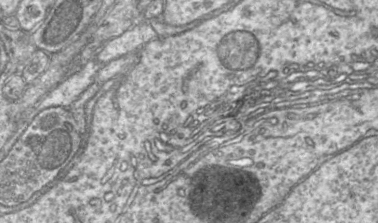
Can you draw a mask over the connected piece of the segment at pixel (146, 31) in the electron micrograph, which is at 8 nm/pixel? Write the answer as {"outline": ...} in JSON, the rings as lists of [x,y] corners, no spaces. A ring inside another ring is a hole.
{"outline":[[[140,18],[122,35],[105,42],[96,60],[106,64],[131,52],[139,51],[158,36],[150,21]]]}

